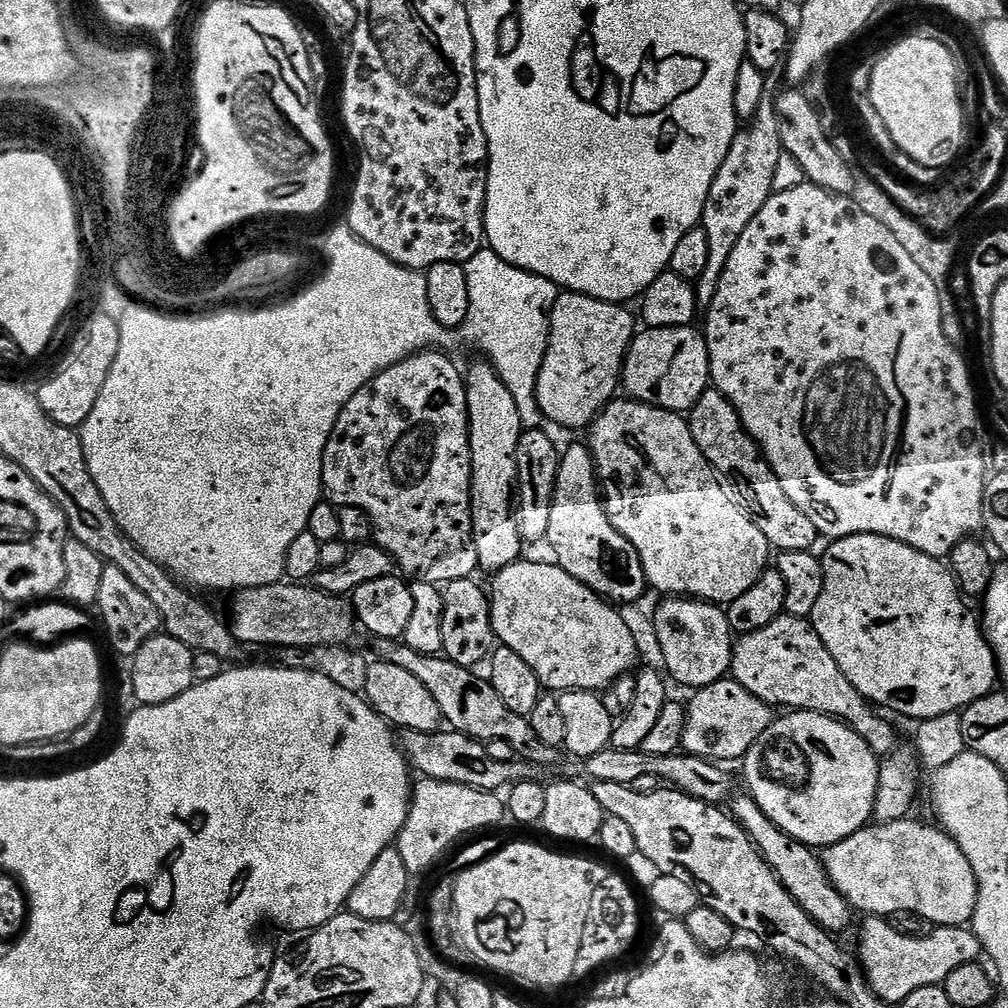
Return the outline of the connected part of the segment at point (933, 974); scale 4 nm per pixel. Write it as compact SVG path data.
M868 918L860 928L858 959L868 984L886 1002L900 1005L914 990L922 986L943 984L944 980L958 970L958 966L977 963L982 949L971 927L933 927L929 936L907 936L896 928L895 923L884 918Z

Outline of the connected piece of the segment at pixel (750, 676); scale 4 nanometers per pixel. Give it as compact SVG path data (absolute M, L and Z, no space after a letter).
M781 614L770 626L743 633L732 649L730 676L746 686L754 698L762 698L762 702L777 709L821 712L824 716L836 717L850 725L881 758L897 747L895 730L848 681L846 674L842 674L838 662L834 662L830 650L826 650L822 638L818 638L807 619Z

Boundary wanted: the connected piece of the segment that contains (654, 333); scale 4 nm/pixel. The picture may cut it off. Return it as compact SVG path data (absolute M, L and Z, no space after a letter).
M695 327L687 328L650 328L637 331L632 338L632 345L624 359L622 388L631 399L641 404L649 404L655 408L665 408L681 414L691 413L692 407L710 388L710 362L708 361L708 344Z

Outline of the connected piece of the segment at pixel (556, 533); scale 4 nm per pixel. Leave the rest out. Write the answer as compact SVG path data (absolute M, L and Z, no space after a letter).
M580 442L563 449L546 544L552 547L555 563L566 570L566 574L578 578L578 582L603 596L605 601L617 605L632 604L646 592L644 567L638 558L638 550L614 530L610 518L604 513L596 463L587 443Z

